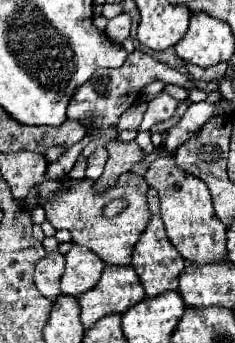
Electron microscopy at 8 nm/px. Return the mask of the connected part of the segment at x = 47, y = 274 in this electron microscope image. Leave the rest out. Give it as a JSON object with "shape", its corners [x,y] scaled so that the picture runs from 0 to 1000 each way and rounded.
{"shape":[[[213,732],[196,749],[153,773],[145,825],[162,848],[204,866],[221,883],[264,860],[255,813],[272,796],[272,743],[255,732]]]}

